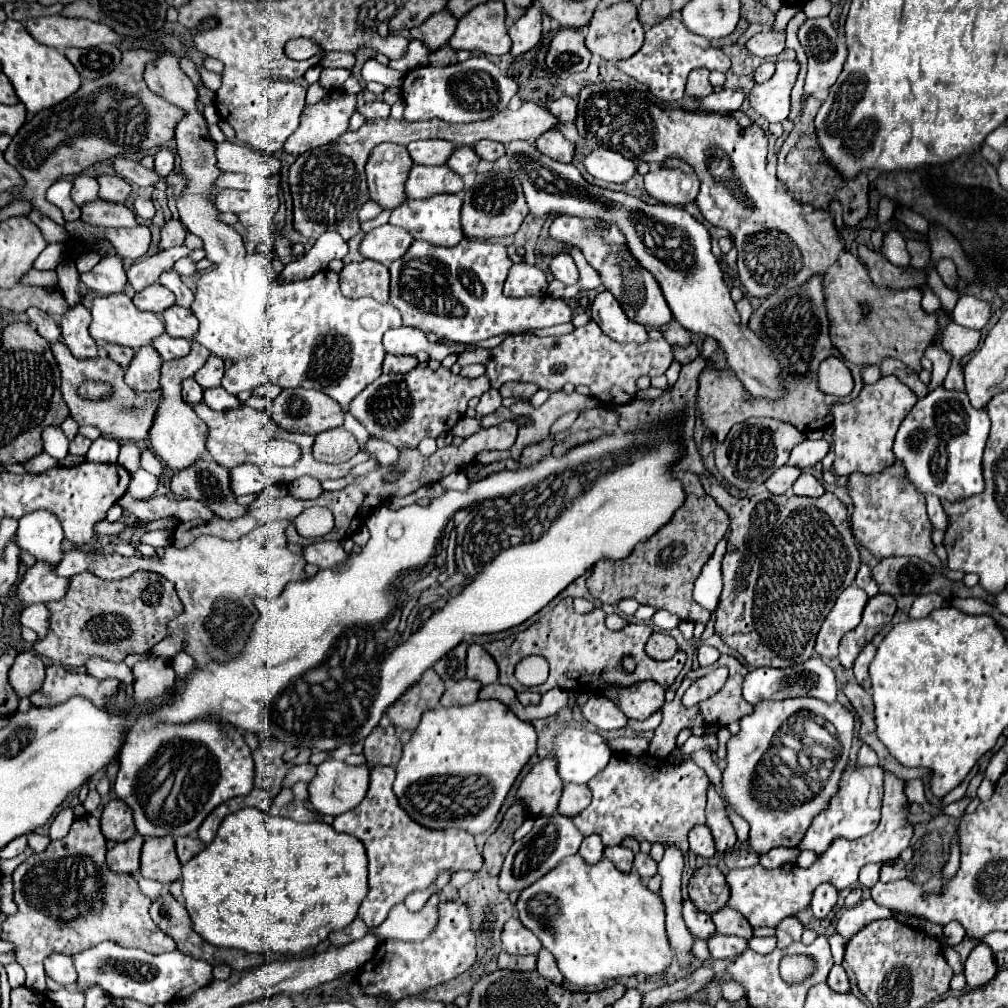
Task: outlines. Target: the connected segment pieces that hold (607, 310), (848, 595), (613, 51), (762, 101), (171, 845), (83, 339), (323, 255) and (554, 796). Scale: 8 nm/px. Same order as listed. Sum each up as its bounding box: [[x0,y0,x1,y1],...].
[[591,290,647,344],[815,586,867,660],[585,2,643,60],[749,60,799,124],[141,836,181,884],[59,304,97,358],[277,232,348,282],[517,754,563,816]]

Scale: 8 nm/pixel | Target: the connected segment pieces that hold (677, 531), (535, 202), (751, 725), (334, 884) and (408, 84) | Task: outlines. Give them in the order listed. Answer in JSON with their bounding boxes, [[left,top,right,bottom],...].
[[587,472,729,624],[507,140,783,400],[721,698,855,854],[183,808,369,954],[401,56,517,124]]

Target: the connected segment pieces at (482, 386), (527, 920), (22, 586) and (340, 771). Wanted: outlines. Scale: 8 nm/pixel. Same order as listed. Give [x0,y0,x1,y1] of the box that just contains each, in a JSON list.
[[349,366,489,448],[517,854,673,986],[17,562,69,612],[309,760,369,816]]

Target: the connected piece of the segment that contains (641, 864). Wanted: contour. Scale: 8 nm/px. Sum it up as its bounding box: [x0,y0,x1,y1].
[635,852,657,880]

